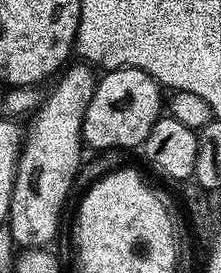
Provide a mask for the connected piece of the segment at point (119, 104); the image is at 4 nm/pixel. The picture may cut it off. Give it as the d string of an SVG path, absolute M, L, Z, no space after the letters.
M119 67L113 71L104 71L96 80L94 97L90 97L90 105L86 109L86 117L82 121L82 139L96 151L112 151L115 147L143 148L150 129L154 129L154 121L162 117L160 111L160 94L162 88L157 79L150 77L137 67Z

